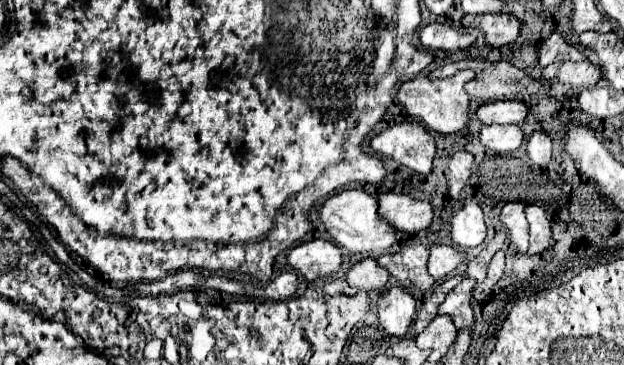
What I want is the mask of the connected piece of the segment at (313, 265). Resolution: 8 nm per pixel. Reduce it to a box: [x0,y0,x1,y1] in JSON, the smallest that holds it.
[288,240,342,280]

